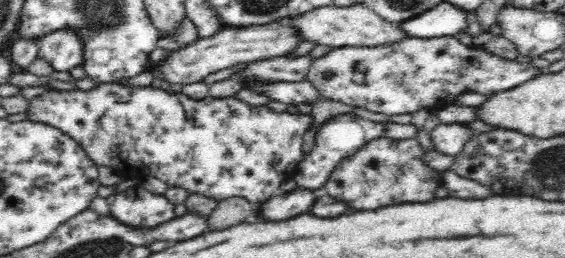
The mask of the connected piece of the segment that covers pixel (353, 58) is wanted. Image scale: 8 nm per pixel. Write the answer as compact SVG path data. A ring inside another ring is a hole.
M409 36L400 42L385 44L384 46L334 48L326 55L315 59L315 61L312 63L312 66L310 67L309 81L327 99L331 99L333 101L341 101L341 103L346 103L347 105L352 105L353 107L365 107L366 110L371 112L382 113L383 115L391 117L407 113L413 114L424 108L429 108L435 103L439 103L439 101L456 98L459 94L465 93L467 91L474 91L475 93L482 93L483 95L492 96L493 94L499 93L501 91L507 91L507 89L511 89L511 87L517 87L517 85L521 85L521 83L525 83L525 81L529 81L529 79L533 79L541 73L543 73L542 69L529 66L529 63L519 63L517 61L515 62L503 60L503 58L501 59L497 55L487 53L487 51L484 51L482 48L461 43L459 37L456 36L441 36L432 38L416 38ZM329 71L331 71L333 75L332 77L327 78L325 77L325 73L329 73Z

